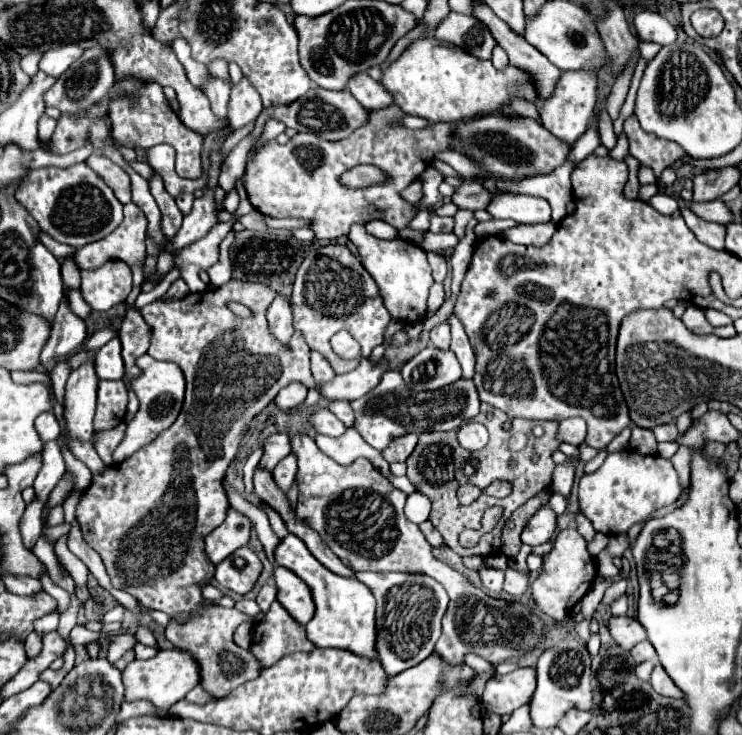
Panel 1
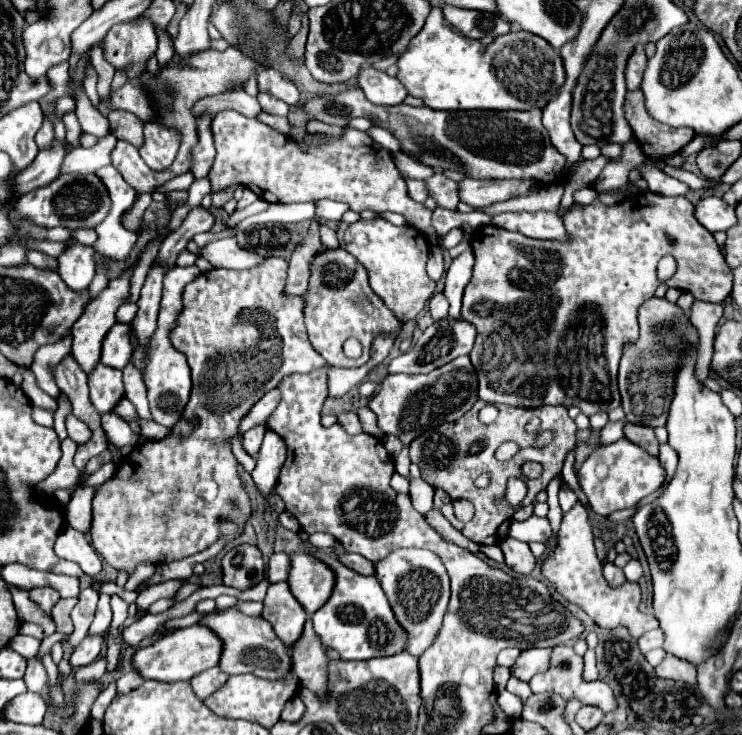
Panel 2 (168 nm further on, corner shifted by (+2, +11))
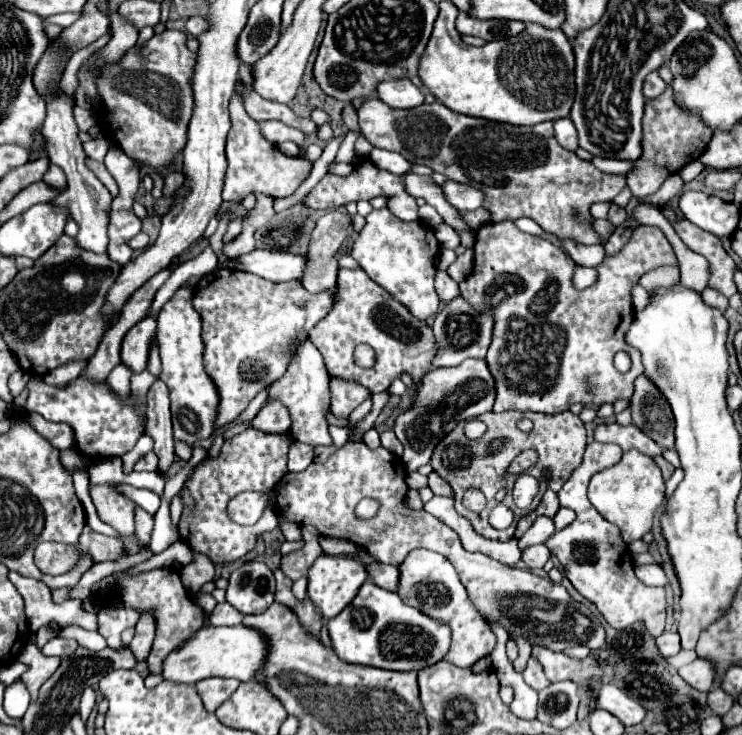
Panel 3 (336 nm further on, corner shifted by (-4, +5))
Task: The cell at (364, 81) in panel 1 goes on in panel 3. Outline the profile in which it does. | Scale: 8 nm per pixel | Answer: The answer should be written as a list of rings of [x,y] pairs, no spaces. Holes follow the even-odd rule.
[[[388,80],[378,86],[378,96],[392,108],[414,108],[424,102],[424,94],[408,80]]]

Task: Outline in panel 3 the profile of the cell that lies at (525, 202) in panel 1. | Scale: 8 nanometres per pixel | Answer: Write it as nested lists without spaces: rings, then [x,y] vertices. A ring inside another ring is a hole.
[[[446,180],[442,186],[444,198],[458,208],[458,212],[466,212],[466,210],[476,210],[482,206],[482,192],[476,190],[474,186],[466,186],[466,184],[458,184],[452,180]]]

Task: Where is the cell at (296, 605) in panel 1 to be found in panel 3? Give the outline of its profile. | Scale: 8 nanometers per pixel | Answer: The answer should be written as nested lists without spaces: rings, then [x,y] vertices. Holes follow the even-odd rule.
[[[320,556],[314,566],[308,570],[308,596],[312,602],[320,608],[322,616],[326,620],[338,616],[358,594],[360,586],[368,580],[366,568],[352,558],[330,558],[330,556]]]

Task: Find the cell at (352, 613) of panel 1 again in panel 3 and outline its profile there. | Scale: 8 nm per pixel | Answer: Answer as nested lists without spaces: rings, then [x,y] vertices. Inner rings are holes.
[[[366,582],[358,596],[336,618],[328,620],[334,652],[352,664],[366,664],[384,670],[422,670],[440,662],[450,648],[450,628],[422,614],[414,606],[406,606],[396,592]]]

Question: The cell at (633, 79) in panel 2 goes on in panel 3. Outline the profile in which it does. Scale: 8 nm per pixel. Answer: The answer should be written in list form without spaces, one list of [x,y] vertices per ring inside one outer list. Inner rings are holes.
[[[652,72],[644,82],[644,96],[658,98],[660,94],[664,94],[664,90],[666,90],[666,82],[658,76],[658,72]]]

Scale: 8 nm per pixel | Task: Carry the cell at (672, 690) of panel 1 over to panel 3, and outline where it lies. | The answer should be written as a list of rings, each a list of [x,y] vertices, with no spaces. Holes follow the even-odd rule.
[[[696,658],[692,664],[686,664],[678,670],[678,674],[682,678],[686,678],[686,682],[690,686],[694,686],[696,690],[710,690],[714,686],[714,678],[716,678],[716,670],[712,662],[706,662],[706,658]]]

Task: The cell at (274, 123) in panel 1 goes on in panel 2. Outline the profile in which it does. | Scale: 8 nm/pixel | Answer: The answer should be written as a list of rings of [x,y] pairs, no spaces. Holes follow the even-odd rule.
[[[262,92],[258,94],[258,100],[260,100],[260,106],[264,108],[264,112],[268,112],[272,116],[282,116],[282,118],[288,116],[288,104],[286,102],[282,102],[270,94],[262,94]]]

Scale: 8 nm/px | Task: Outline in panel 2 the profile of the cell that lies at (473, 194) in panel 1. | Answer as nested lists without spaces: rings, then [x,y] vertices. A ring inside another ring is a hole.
[[[434,174],[432,178],[426,180],[428,184],[428,194],[434,196],[436,204],[448,210],[456,210],[458,204],[458,192],[456,192],[456,182],[446,178],[444,174]]]

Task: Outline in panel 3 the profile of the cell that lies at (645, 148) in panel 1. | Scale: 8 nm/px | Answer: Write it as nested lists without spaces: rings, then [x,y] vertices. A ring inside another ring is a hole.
[[[670,86],[662,96],[646,102],[642,128],[644,128],[642,156],[634,162],[632,170],[626,174],[628,188],[632,190],[632,194],[636,198],[646,198],[646,196],[654,194],[670,174],[676,174],[682,166],[700,158],[702,150],[706,150],[706,146],[712,138],[710,126],[706,126],[706,122],[702,122],[702,118],[698,118],[698,114],[690,114],[690,112],[682,110],[674,102],[674,94],[672,94]]]

